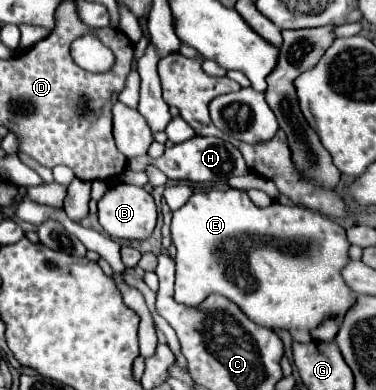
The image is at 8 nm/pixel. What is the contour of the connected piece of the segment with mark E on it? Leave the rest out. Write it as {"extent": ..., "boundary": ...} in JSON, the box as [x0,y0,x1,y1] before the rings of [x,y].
{"extent":[172,188,356,330],"boundary":[[[228,188],[228,190],[208,190],[208,192],[194,192],[190,196],[190,200],[180,208],[180,210],[174,210],[172,212],[172,242],[178,250],[176,254],[176,302],[180,304],[186,304],[186,306],[198,306],[206,296],[210,294],[222,294],[226,296],[228,300],[232,300],[252,322],[260,324],[260,326],[266,326],[270,330],[276,330],[276,328],[284,328],[284,330],[290,330],[290,328],[304,328],[304,330],[312,330],[316,328],[324,318],[344,318],[344,314],[348,312],[348,308],[356,302],[356,298],[352,296],[350,288],[346,286],[346,282],[342,280],[340,276],[340,270],[350,262],[348,258],[348,248],[350,248],[350,242],[346,238],[346,230],[330,220],[328,216],[320,214],[320,212],[314,212],[314,210],[308,210],[308,208],[302,208],[302,206],[284,206],[280,202],[272,202],[270,206],[266,208],[258,208],[244,190],[234,190],[234,188]]]}

